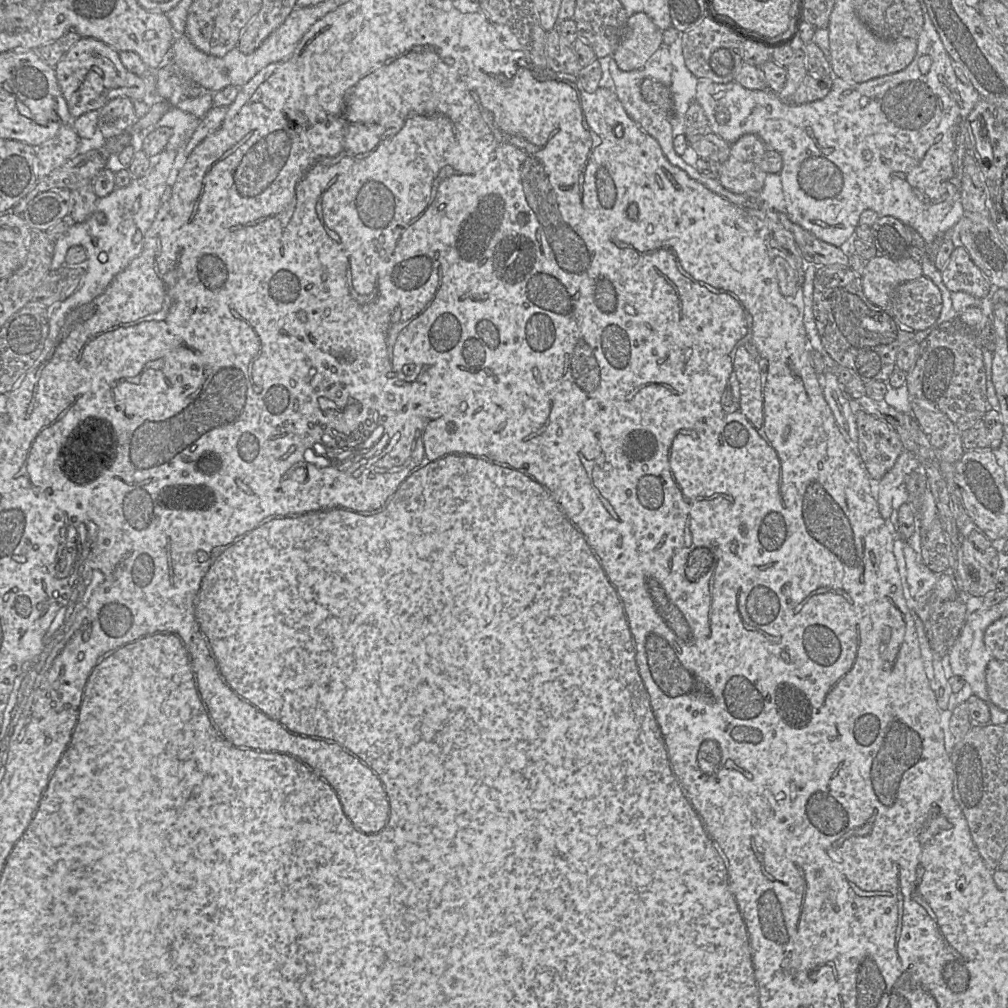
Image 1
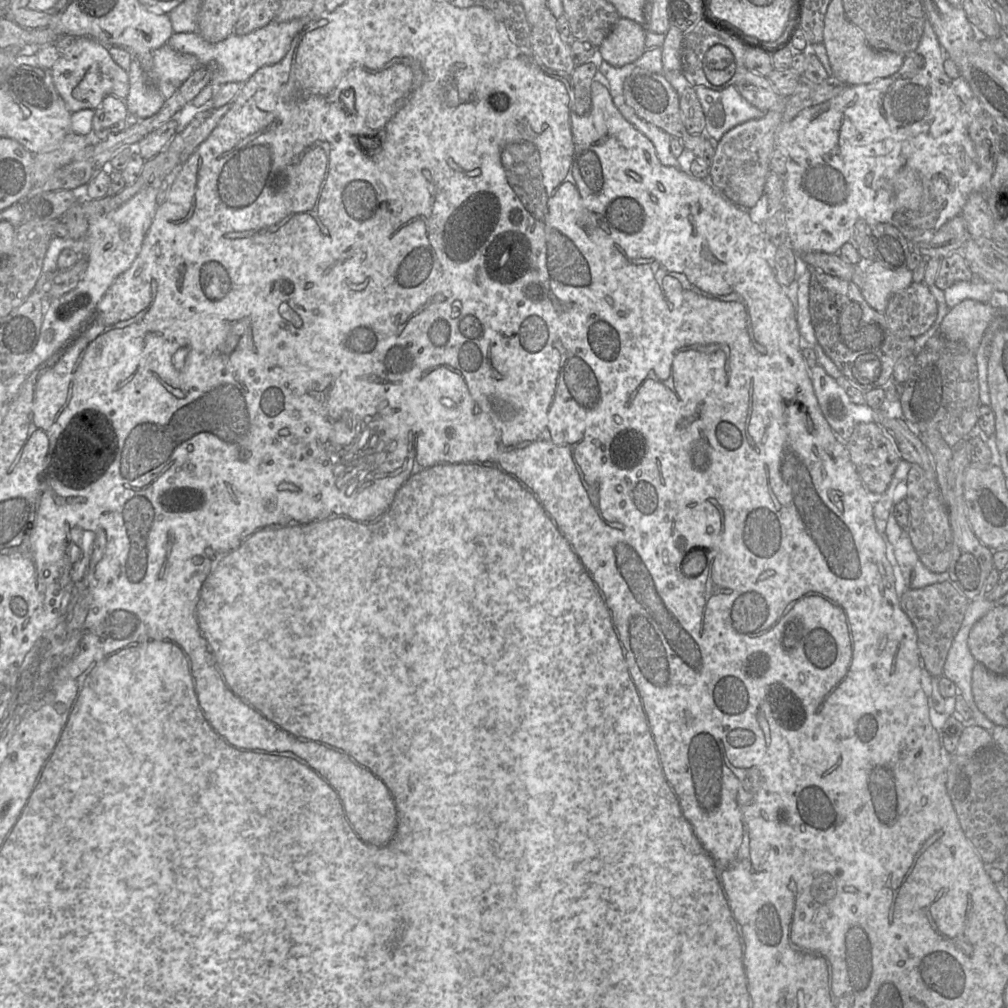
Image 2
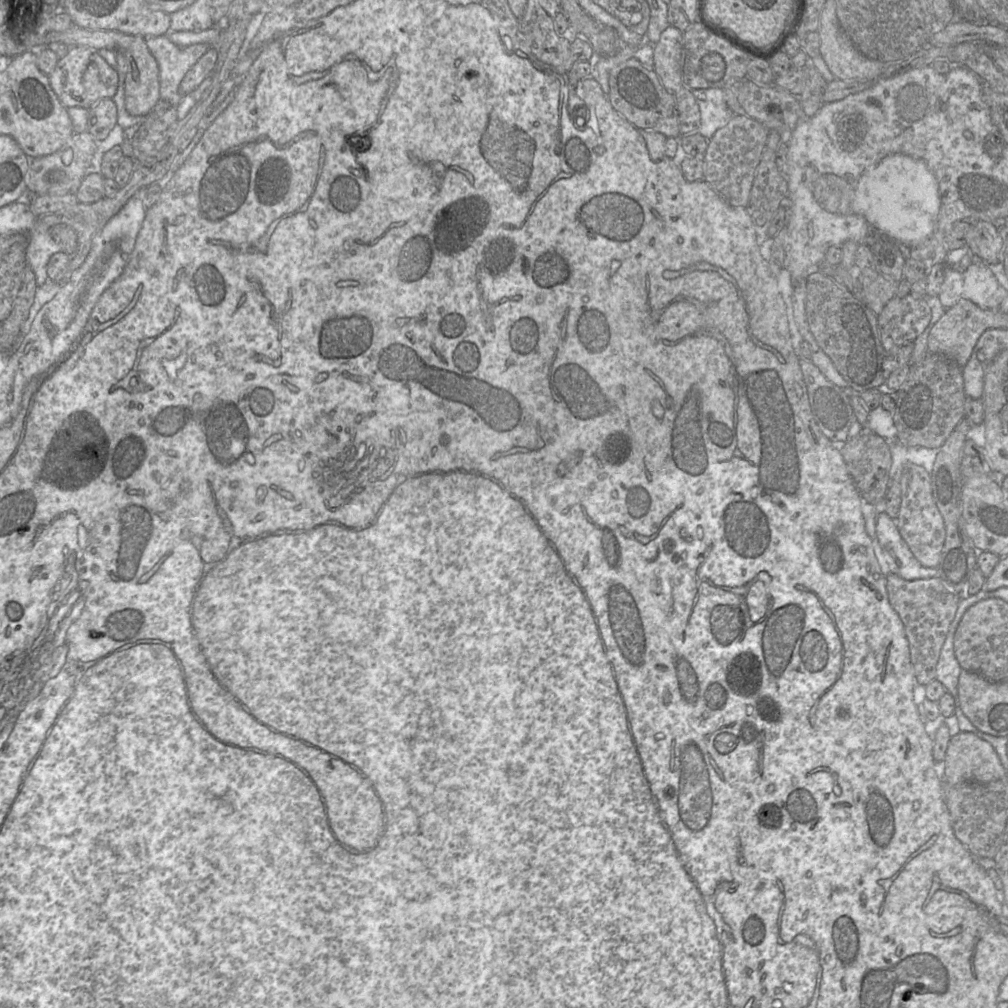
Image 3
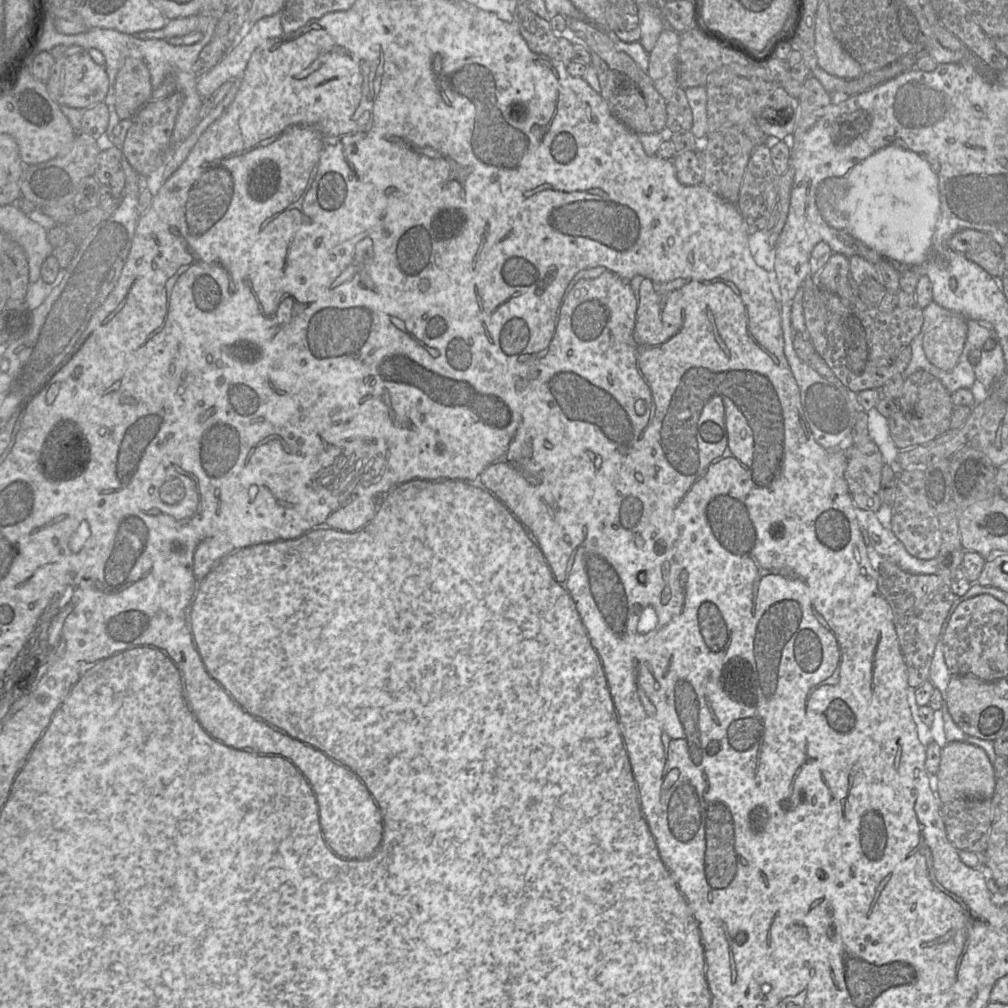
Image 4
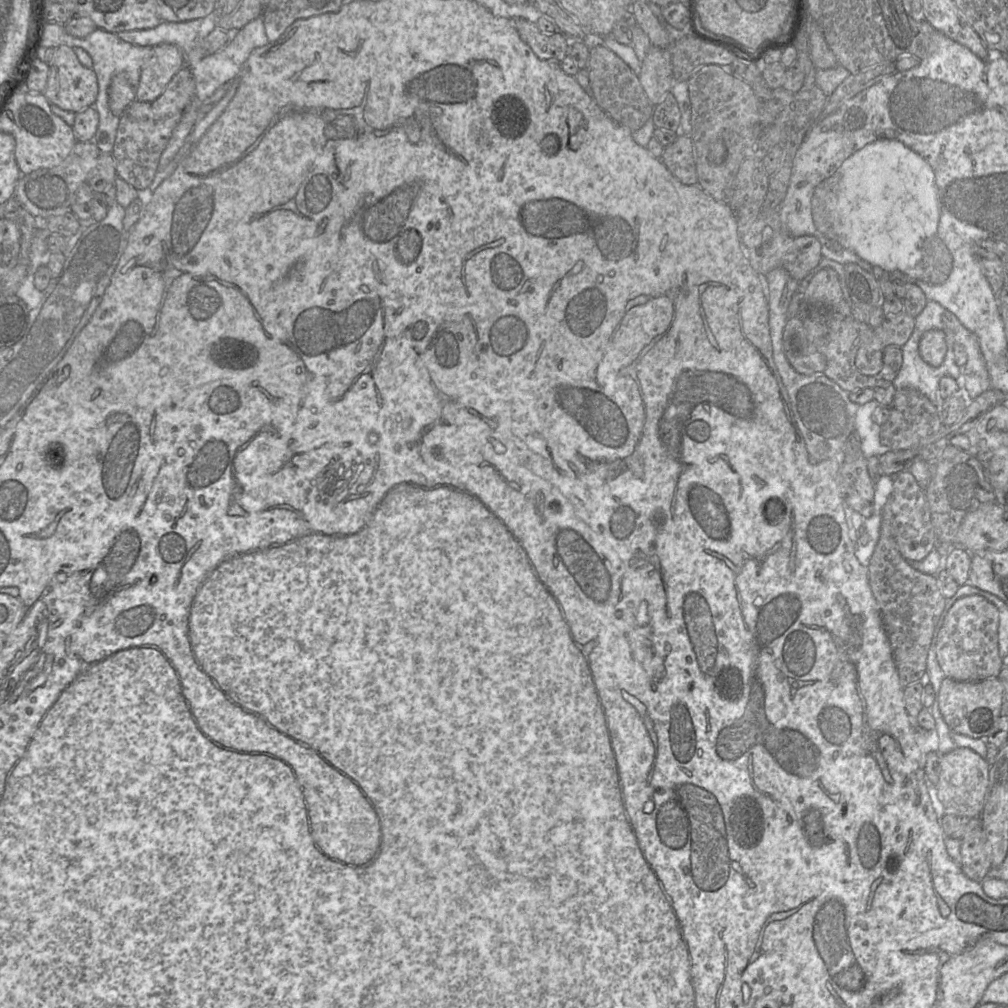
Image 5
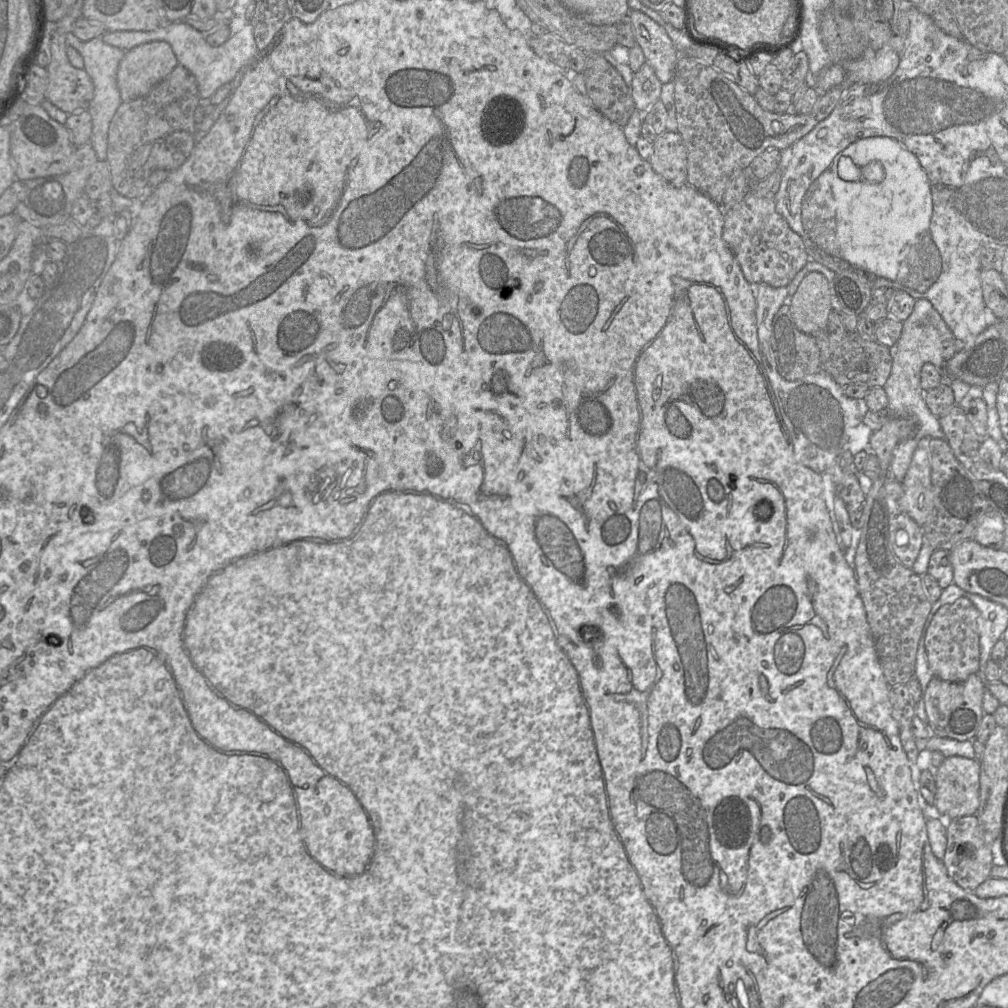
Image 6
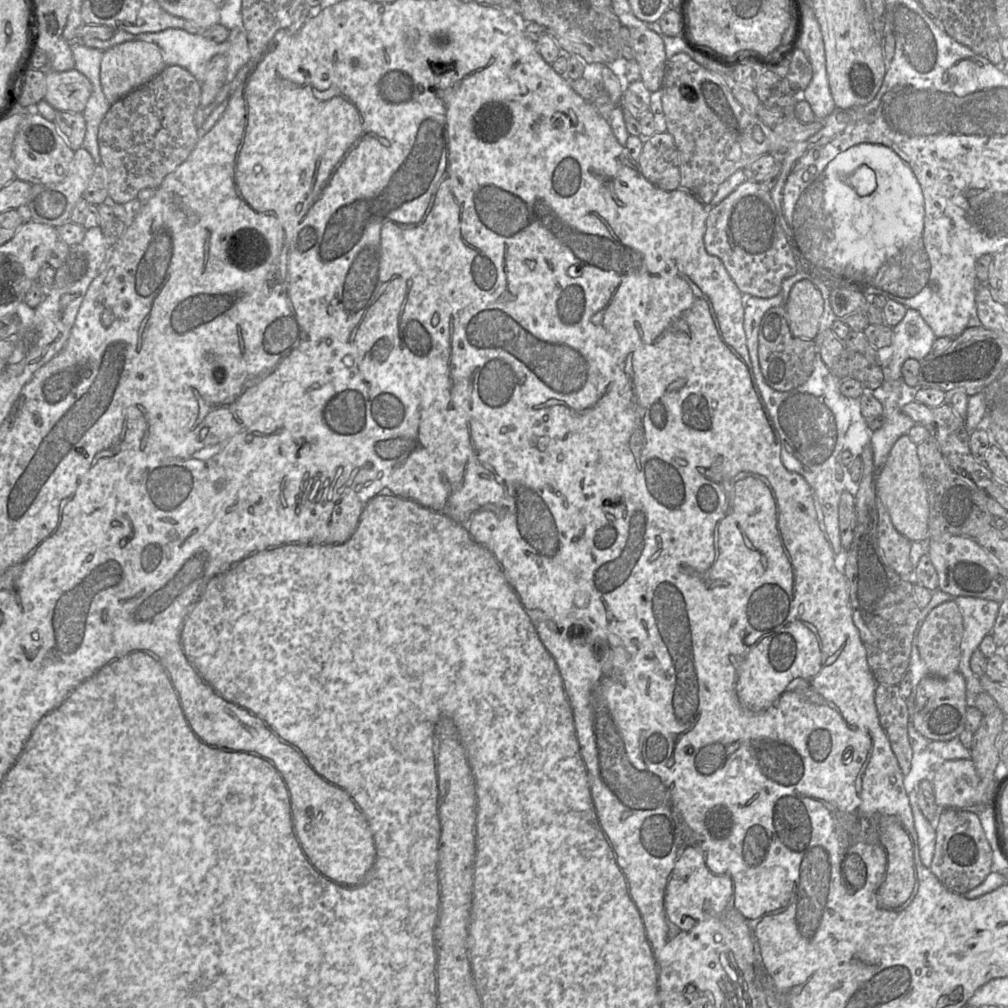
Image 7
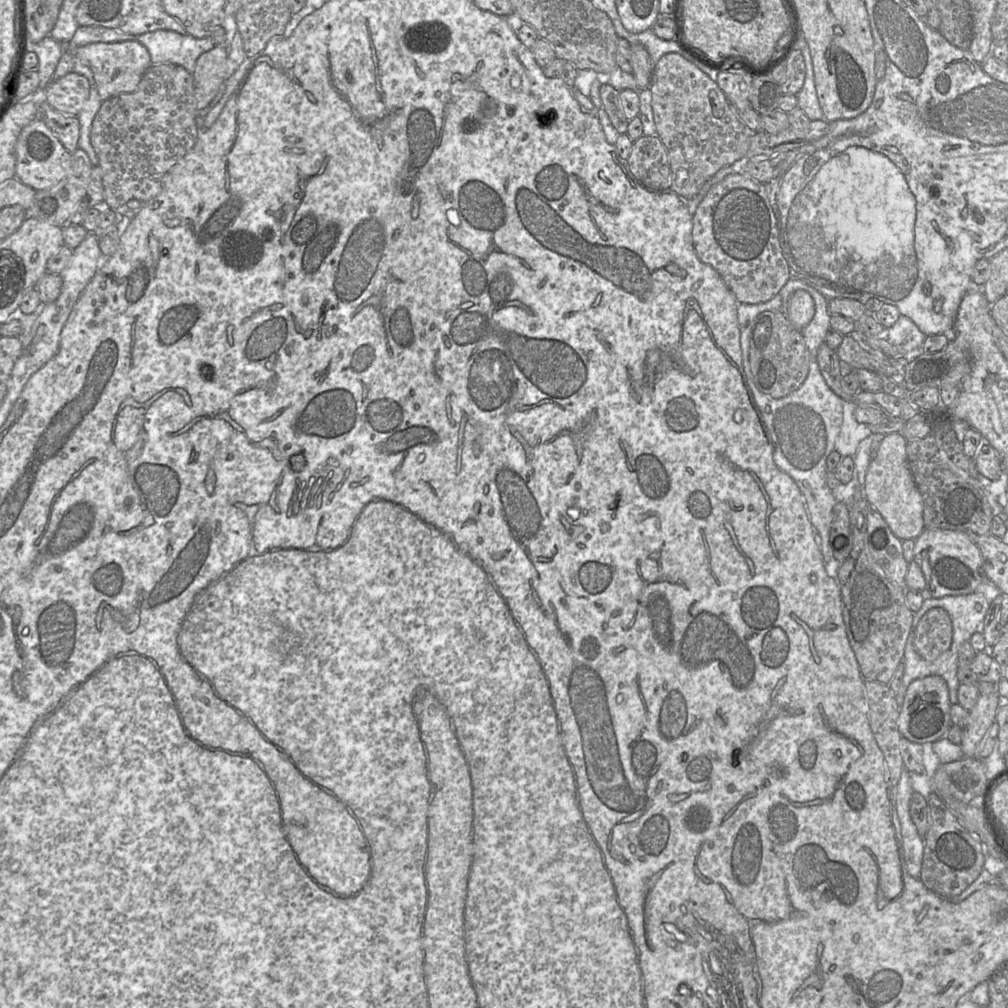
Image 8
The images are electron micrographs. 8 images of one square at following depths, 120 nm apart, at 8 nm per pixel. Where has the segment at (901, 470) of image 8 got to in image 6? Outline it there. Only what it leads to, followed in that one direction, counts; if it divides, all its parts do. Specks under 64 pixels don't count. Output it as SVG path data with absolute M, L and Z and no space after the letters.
M924 437L919 441L907 473L901 482L903 496L900 506L920 526L925 524L933 505L931 453L928 449L930 439Z

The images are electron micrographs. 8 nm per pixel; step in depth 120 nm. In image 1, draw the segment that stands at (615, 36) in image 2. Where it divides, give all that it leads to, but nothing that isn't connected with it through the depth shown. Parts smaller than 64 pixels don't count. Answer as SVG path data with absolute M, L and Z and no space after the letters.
M642 12L628 17L626 31L612 59L622 71L642 68L663 45L663 31Z

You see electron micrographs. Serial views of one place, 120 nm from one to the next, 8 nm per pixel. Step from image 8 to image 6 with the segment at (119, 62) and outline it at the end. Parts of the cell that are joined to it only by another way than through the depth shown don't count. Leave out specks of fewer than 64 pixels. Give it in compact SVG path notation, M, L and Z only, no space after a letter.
M152 41L125 52L117 71L117 86L122 102L147 95L178 65L165 41Z

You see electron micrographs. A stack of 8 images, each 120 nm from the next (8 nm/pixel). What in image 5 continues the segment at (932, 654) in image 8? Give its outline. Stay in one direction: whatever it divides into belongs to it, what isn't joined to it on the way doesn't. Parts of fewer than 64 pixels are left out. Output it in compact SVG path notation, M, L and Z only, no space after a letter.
M980 595L963 596L949 609L936 641L937 661L947 678L978 681L997 678L1003 668L998 644L999 611Z

